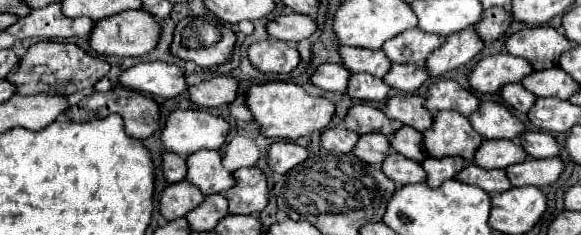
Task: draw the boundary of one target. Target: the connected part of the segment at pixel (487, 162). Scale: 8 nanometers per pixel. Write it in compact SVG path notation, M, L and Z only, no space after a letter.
M493 139L483 141L473 155L473 163L483 169L505 169L507 165L521 163L527 157L527 153L521 149L519 143L511 139Z

